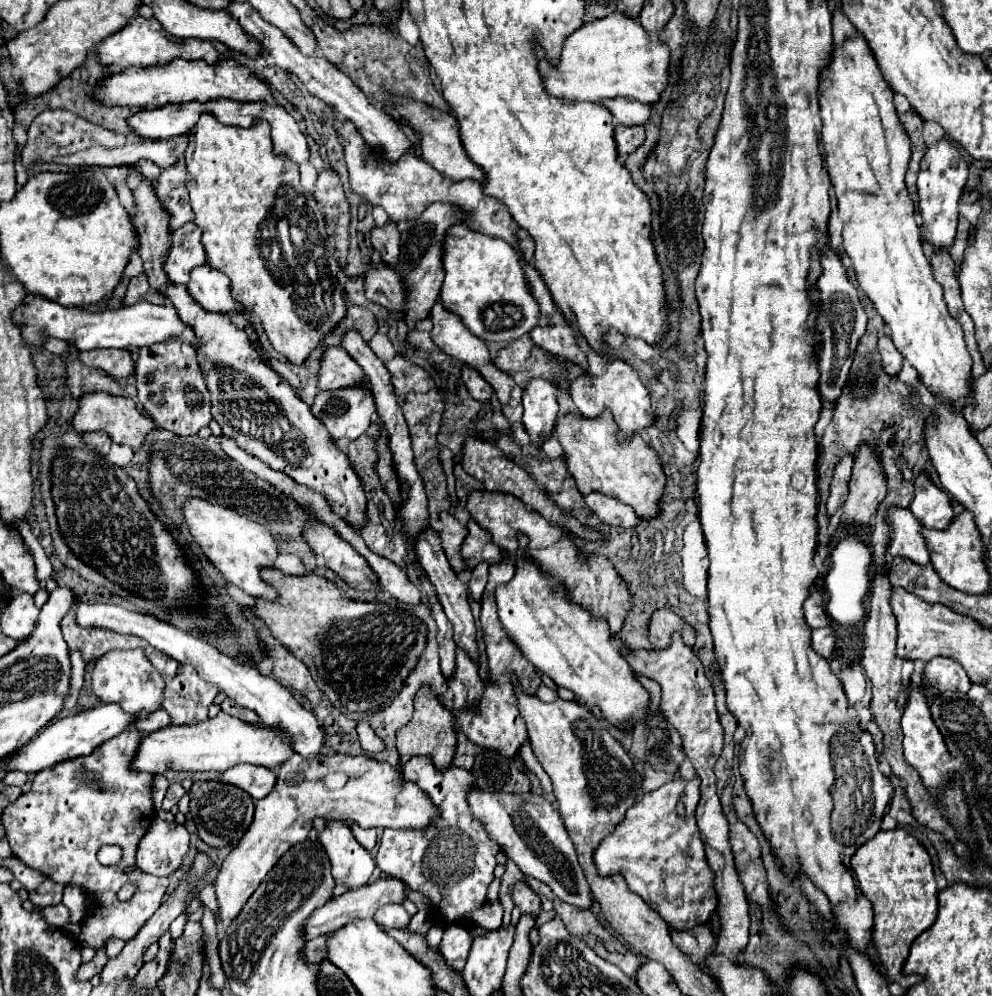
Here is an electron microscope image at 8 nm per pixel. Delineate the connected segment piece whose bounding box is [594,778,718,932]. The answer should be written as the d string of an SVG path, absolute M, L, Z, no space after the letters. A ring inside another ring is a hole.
M694 778L690 782L676 780L666 782L658 790L642 794L642 798L626 812L626 818L616 826L616 830L606 836L600 846L594 852L594 864L598 868L600 876L612 876L622 874L628 888L644 898L644 902L654 908L672 930L692 930L694 926L708 924L714 910L716 910L716 892L714 892L714 872L710 870L706 856L704 856L704 844L700 840L700 832L694 820L694 810L700 800L698 792L700 780ZM682 800L686 804L686 816L676 816L676 804Z

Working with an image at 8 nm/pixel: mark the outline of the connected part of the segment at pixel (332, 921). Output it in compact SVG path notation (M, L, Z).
M390 878L390 880L378 880L370 886L364 886L360 890L350 890L350 892L344 892L342 896L336 896L332 898L330 902L326 902L324 906L320 906L320 910L314 910L308 918L308 922L304 924L304 938L306 940L312 940L312 938L318 938L322 934L328 934L328 932L334 932L338 930L340 926L348 924L350 920L354 918L372 918L374 912L384 906L384 904L390 904L390 902L404 902L404 882L398 880L398 878Z

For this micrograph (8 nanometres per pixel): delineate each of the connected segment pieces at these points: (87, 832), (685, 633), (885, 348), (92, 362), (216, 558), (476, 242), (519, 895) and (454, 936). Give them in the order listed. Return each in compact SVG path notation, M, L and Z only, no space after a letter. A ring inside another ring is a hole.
M126 730L84 758L72 758L72 762L58 762L52 770L40 770L32 790L2 812L6 838L18 860L56 884L82 888L92 900L88 916L80 922L80 944L96 950L112 938L124 942L136 938L144 922L160 908L168 888L168 880L142 874L136 866L136 846L154 820L154 774L132 770L142 738L142 730ZM104 844L122 846L124 854L118 864L102 866L98 862L96 854ZM126 868L134 870L128 874ZM128 880L136 882L138 890L130 900L120 902L116 894Z
M662 608L656 610L650 618L648 624L648 632L650 632L650 642L654 648L666 648L670 644L670 636L672 632L680 632L682 640L692 646L696 640L696 632L692 630L692 626L688 626L680 616L676 616L672 610Z
M882 336L878 340L878 350L880 350L880 358L882 358L882 366L888 374L896 376L902 368L902 354L896 350L896 346L892 344L892 340L888 336Z
M114 348L88 350L88 352L80 352L80 360L86 366L92 366L114 378L126 378L134 372L134 362L128 350L114 350Z
M200 498L184 502L182 514L194 542L200 546L202 554L218 568L218 572L224 574L226 582L236 584L250 596L262 596L268 600L276 598L276 592L260 578L260 568L272 566L276 556L276 542L262 524Z
M456 224L444 238L442 264L446 276L440 302L448 312L458 314L474 336L486 342L512 342L536 326L538 306L520 268L518 252L508 242Z
M516 884L512 892L514 904L522 910L522 914L540 914L540 898L526 886L526 884Z
M450 924L444 930L444 938L438 946L438 952L442 954L442 958L444 958L444 962L448 964L450 970L462 972L462 968L466 964L468 950L470 950L470 944L472 944L472 938L470 938L468 930L464 926Z

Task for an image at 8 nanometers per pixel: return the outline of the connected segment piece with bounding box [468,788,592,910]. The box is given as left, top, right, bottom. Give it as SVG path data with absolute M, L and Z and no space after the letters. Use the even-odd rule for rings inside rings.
M474 788L468 796L472 814L484 822L486 832L496 840L504 854L510 856L526 876L532 876L552 888L552 892L578 908L588 910L592 906L592 894L588 882L582 874L582 868L576 858L576 850L568 832L562 824L558 808L544 798L532 792L528 794L506 794L506 792L480 792Z

